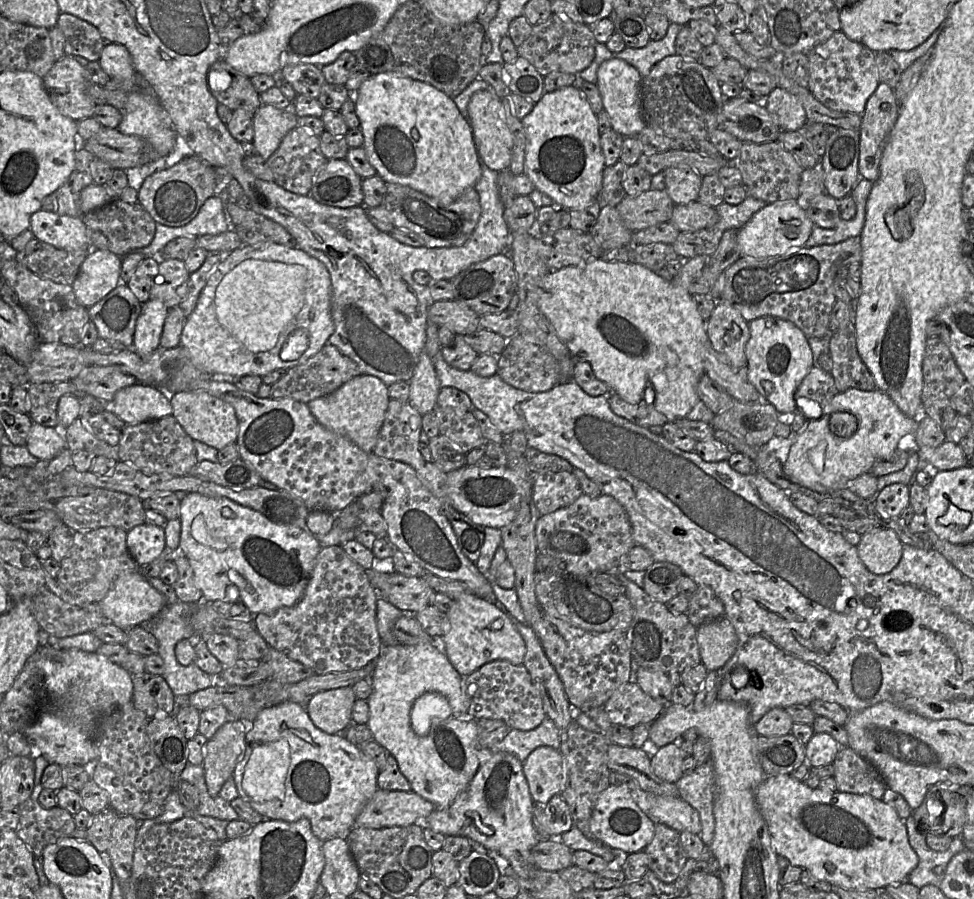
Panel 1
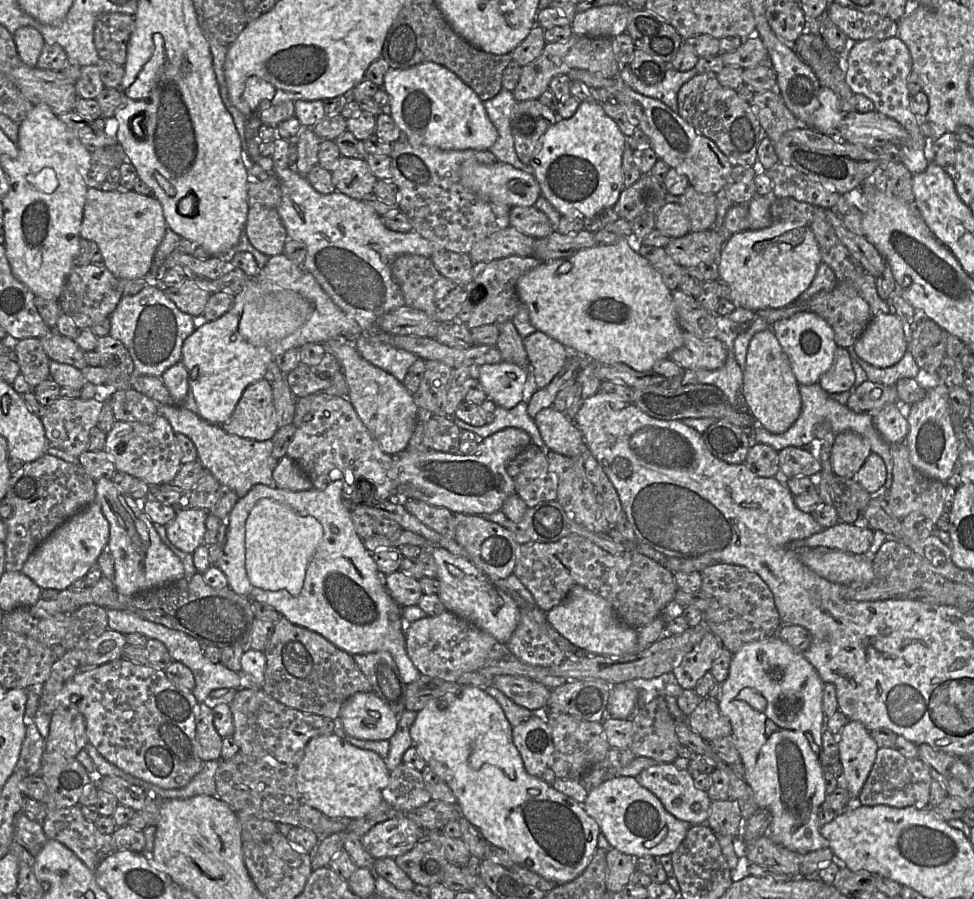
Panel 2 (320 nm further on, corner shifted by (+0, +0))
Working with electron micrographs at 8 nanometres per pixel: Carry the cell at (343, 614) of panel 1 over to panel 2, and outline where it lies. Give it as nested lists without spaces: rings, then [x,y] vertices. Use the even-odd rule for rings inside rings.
[[[386,651],[354,655],[353,659],[371,684],[372,690],[400,717],[406,711],[406,686],[397,665]]]

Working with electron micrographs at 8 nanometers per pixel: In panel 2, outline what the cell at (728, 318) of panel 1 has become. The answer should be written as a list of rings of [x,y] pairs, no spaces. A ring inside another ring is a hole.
[[[771,328],[757,332],[750,340],[743,368],[741,394],[742,403],[754,417],[755,425],[773,434],[786,432],[801,413],[800,385]]]

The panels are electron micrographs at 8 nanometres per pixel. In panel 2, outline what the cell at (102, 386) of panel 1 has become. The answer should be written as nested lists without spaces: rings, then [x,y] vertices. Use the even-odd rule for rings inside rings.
[[[54,329],[40,339],[49,360],[74,366],[80,371],[89,364],[85,352],[71,338],[59,334]]]

